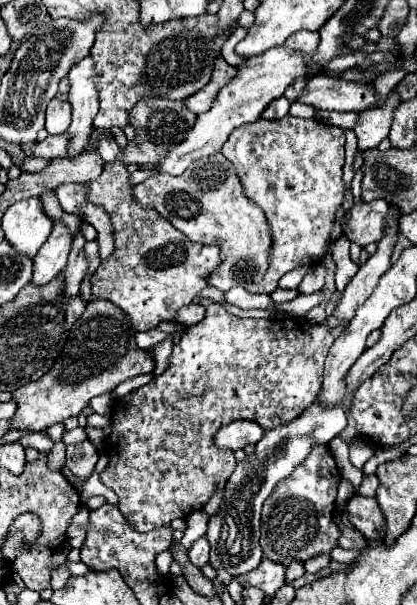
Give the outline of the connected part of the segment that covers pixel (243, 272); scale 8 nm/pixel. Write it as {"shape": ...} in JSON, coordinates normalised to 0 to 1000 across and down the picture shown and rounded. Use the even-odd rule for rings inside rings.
{"shape":[[[532,253],[484,260],[465,266],[436,289],[379,289],[317,309],[317,326],[345,342],[379,349],[427,382],[465,402],[513,402],[528,408],[528,438],[499,455],[499,468],[528,481],[547,481],[566,471],[595,471],[624,464],[643,438],[647,375],[619,339],[595,332],[580,319],[580,306],[561,286],[561,276]]]}

